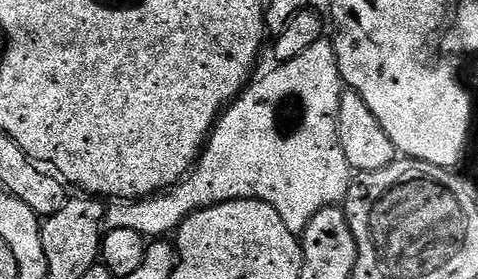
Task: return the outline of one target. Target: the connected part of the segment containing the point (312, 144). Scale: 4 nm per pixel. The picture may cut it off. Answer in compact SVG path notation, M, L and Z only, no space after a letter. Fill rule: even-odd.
M329 40L316 42L303 52L303 56L295 56L295 60L274 67L270 74L261 79L258 77L222 113L201 151L201 157L197 159L197 165L177 185L151 198L110 201L105 212L104 229L127 228L139 232L147 240L161 240L178 230L187 216L203 208L231 200L263 200L279 212L283 224L287 224L292 234L300 236L317 212L338 205L349 187L351 171L337 135L343 83L334 43Z

